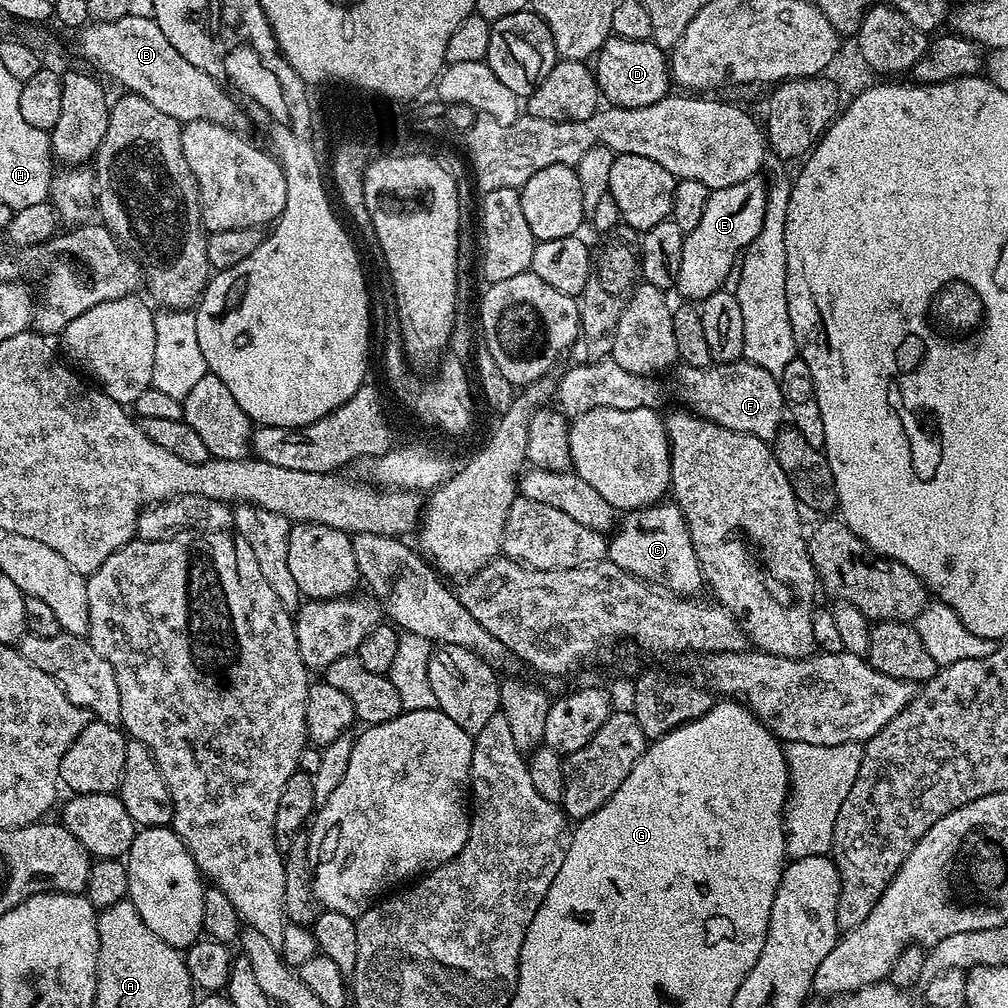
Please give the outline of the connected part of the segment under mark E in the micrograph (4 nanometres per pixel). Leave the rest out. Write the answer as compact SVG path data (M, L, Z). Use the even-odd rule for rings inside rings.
M757 174L746 178L746 182L738 182L734 186L714 188L709 191L706 210L694 230L686 233L682 246L682 266L678 270L675 291L684 295L683 299L688 302L699 302L710 294L721 291L724 284L733 275L738 261L741 259L744 249L758 238L758 230L762 230L762 218L766 218L766 202L768 201L769 185L764 184L763 175Z

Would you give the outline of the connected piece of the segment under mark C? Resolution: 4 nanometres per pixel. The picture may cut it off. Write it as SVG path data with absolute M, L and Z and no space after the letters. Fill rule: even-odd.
M657 502L625 511L608 540L606 558L640 580L658 584L677 596L696 598L701 595L700 588L705 587L704 575L694 554L694 542L690 542L686 518L682 518L682 510L674 502Z

